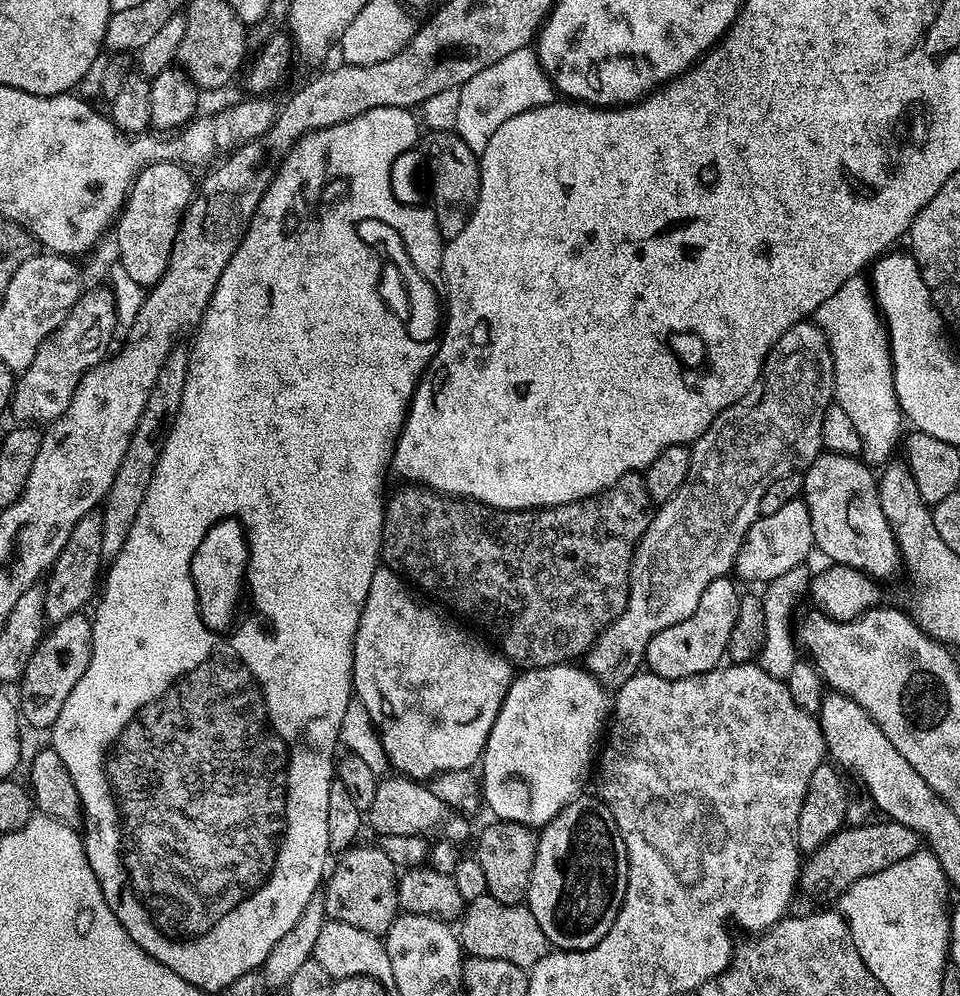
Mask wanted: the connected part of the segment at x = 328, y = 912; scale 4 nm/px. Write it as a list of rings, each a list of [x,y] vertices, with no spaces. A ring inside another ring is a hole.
[[[353,846],[344,849],[338,856],[337,860],[340,861],[338,861],[337,864],[335,861],[335,863],[331,865],[330,871],[326,876],[326,883],[322,888],[324,915],[327,919],[346,922],[350,926],[355,926],[358,930],[366,930],[366,934],[383,937],[385,933],[390,930],[391,924],[395,922],[398,913],[401,911],[401,906],[398,902],[398,890],[396,889],[398,869],[396,863],[384,853],[383,847],[360,847],[361,846]]]

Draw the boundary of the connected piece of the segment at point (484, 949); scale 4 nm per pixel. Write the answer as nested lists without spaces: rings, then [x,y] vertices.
[[[490,895],[467,901],[464,915],[458,921],[460,945],[468,956],[514,962],[514,966],[531,970],[550,950],[538,918],[523,903],[503,904]]]

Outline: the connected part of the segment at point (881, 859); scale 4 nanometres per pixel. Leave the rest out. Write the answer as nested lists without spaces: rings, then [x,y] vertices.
[[[887,818],[881,821],[881,824],[860,824],[857,828],[845,826],[835,832],[803,861],[799,891],[816,900],[836,902],[851,884],[858,882],[858,878],[878,874],[878,870],[886,870],[886,866],[894,866],[894,862],[902,862],[902,858],[910,858],[910,854],[921,851],[922,838],[914,830]]]

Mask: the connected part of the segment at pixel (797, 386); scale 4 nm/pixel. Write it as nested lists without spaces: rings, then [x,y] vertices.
[[[815,322],[795,324],[794,326],[790,326],[790,330],[786,330],[786,334],[782,334],[782,338],[778,338],[778,342],[774,342],[770,354],[764,359],[764,368],[760,371],[760,377],[756,385],[741,400],[734,402],[726,410],[722,410],[722,414],[718,414],[718,418],[714,418],[714,422],[709,428],[691,445],[692,465],[688,471],[686,482],[671,498],[663,501],[655,509],[650,526],[643,538],[640,539],[640,543],[636,546],[636,552],[632,556],[632,574],[628,585],[628,605],[626,606],[626,610],[622,610],[619,618],[597,638],[596,643],[586,653],[586,667],[588,671],[605,688],[618,690],[630,677],[635,676],[637,672],[641,671],[644,664],[646,646],[650,642],[650,638],[654,638],[654,634],[658,634],[658,630],[666,630],[666,626],[674,626],[674,622],[682,622],[682,618],[690,618],[690,614],[694,614],[694,610],[698,606],[698,598],[702,598],[702,590],[706,590],[706,586],[710,586],[710,582],[714,582],[723,576],[728,576],[733,571],[738,550],[742,546],[742,542],[746,538],[750,526],[756,521],[757,516],[760,515],[760,503],[762,502],[762,494],[766,494],[766,486],[770,486],[770,482],[774,482],[786,474],[807,468],[808,465],[816,460],[816,457],[820,455],[824,448],[824,443],[822,442],[824,410],[828,407],[830,397],[835,393],[835,390],[834,362],[832,361],[826,334]]]

